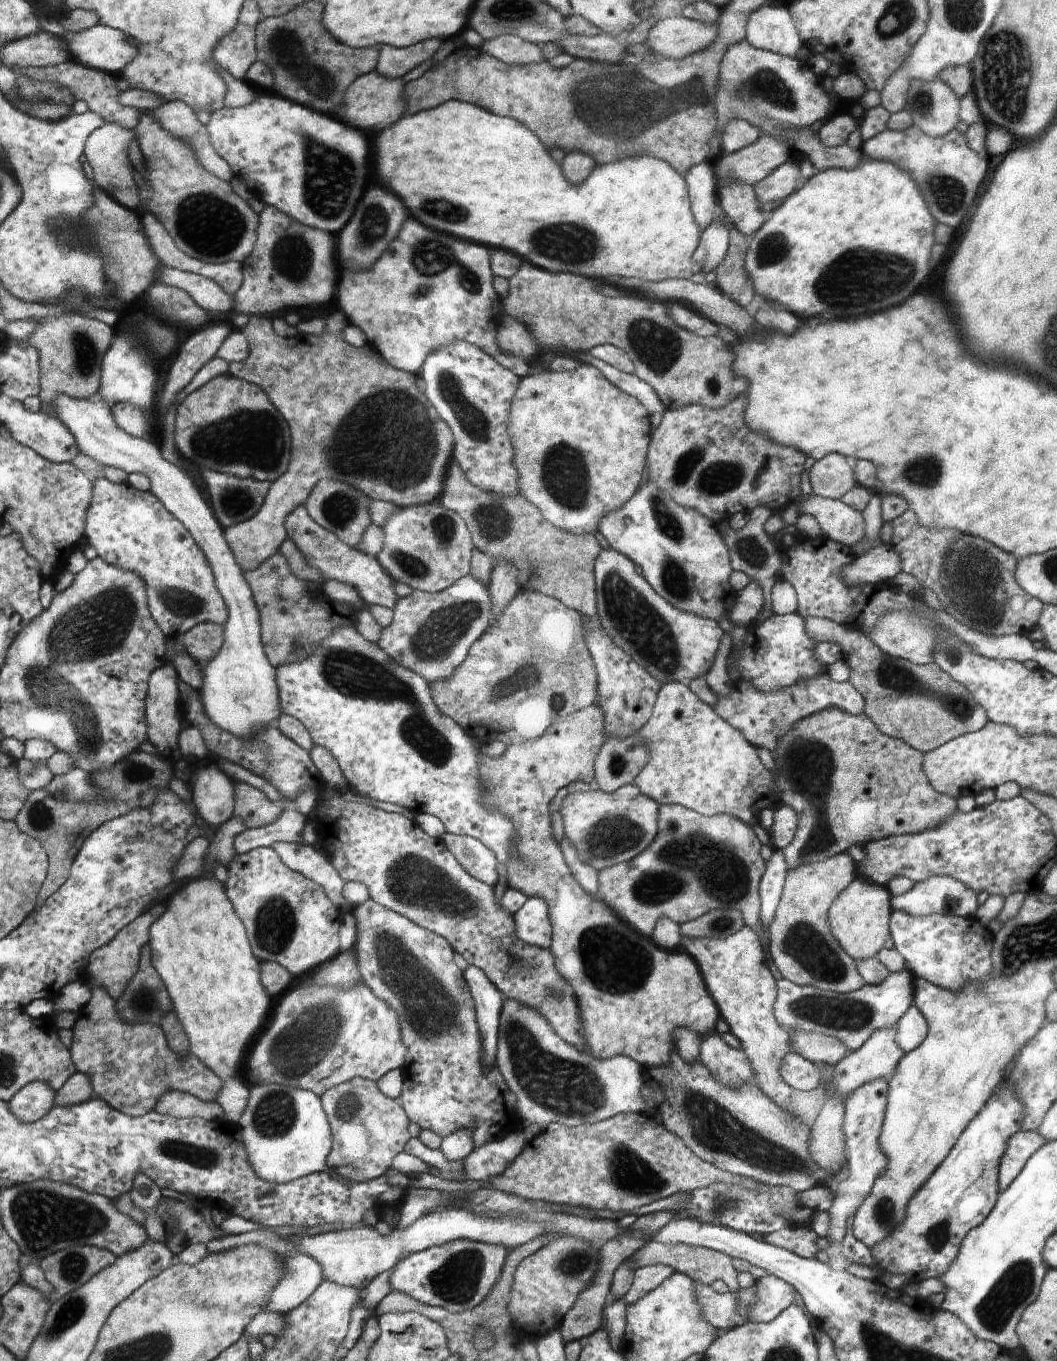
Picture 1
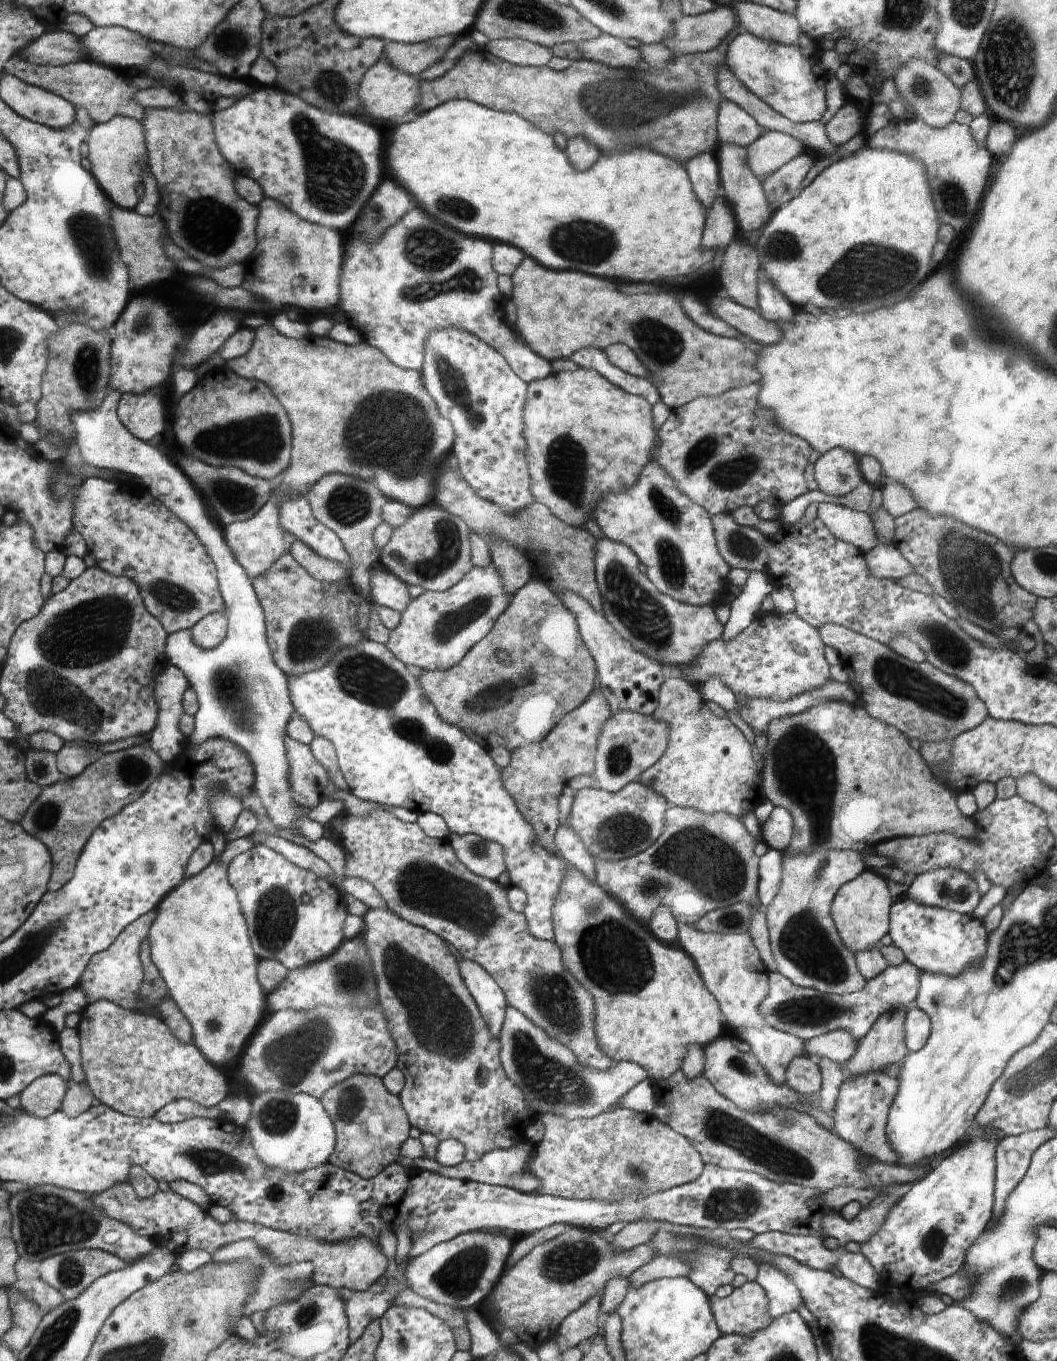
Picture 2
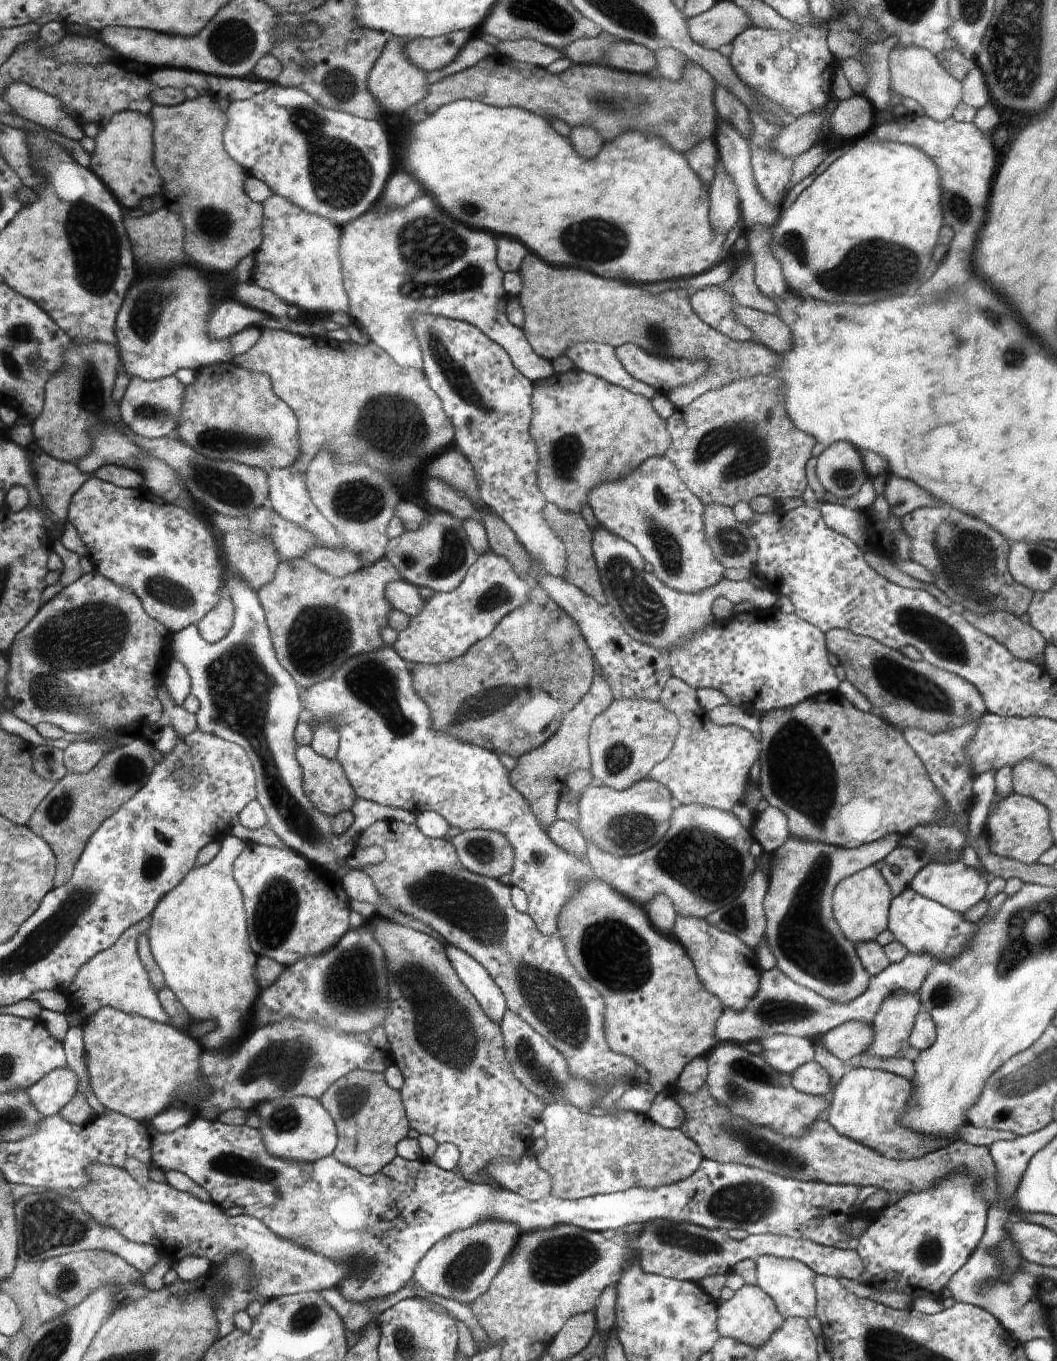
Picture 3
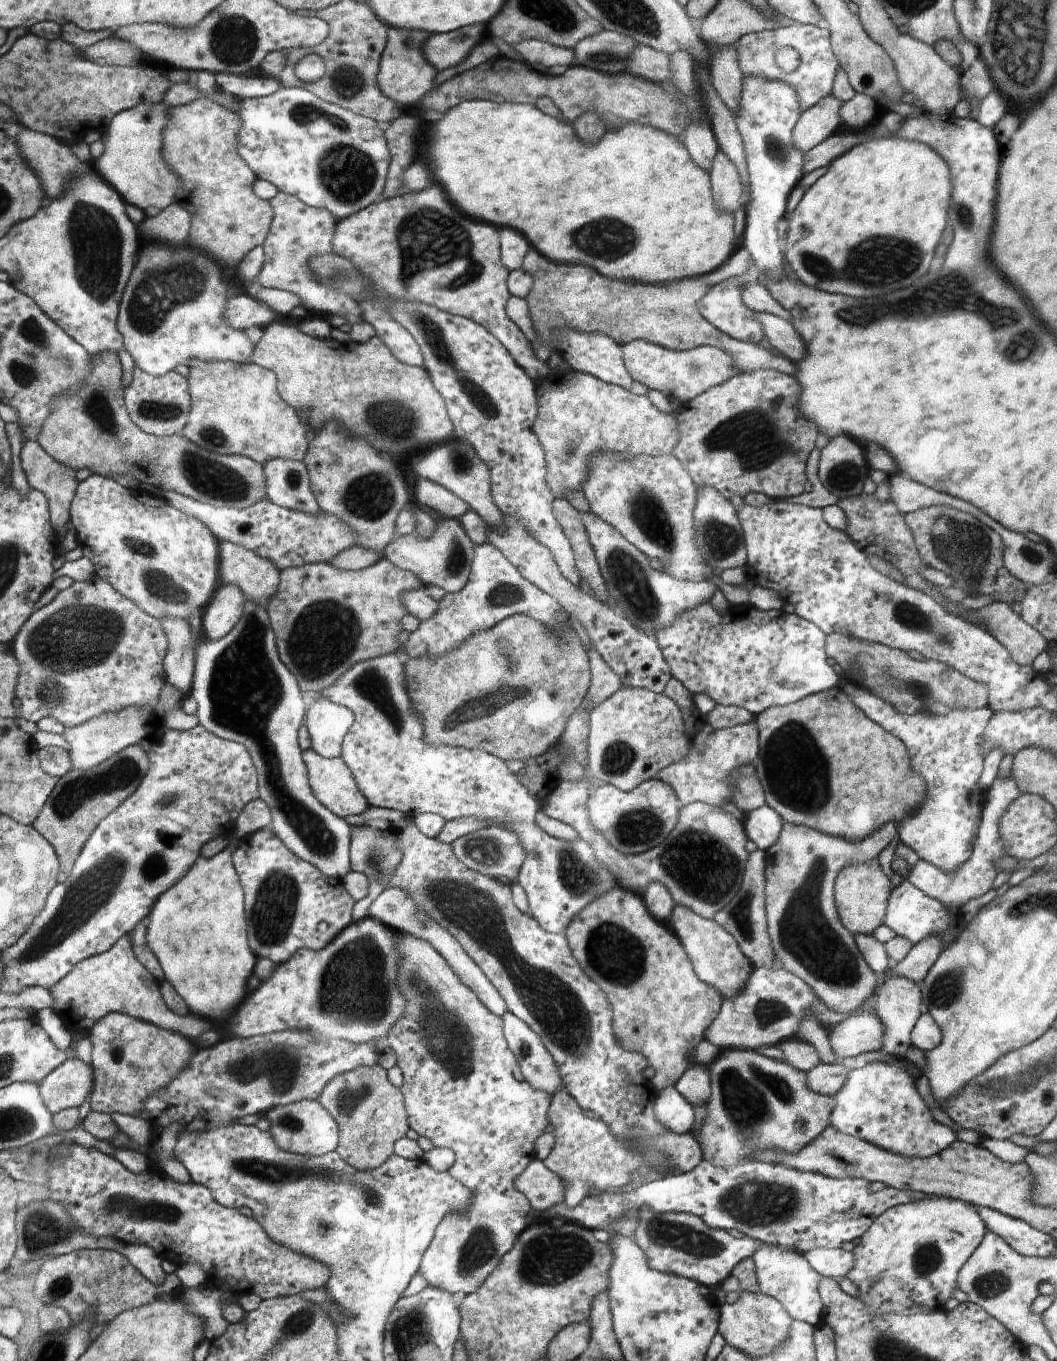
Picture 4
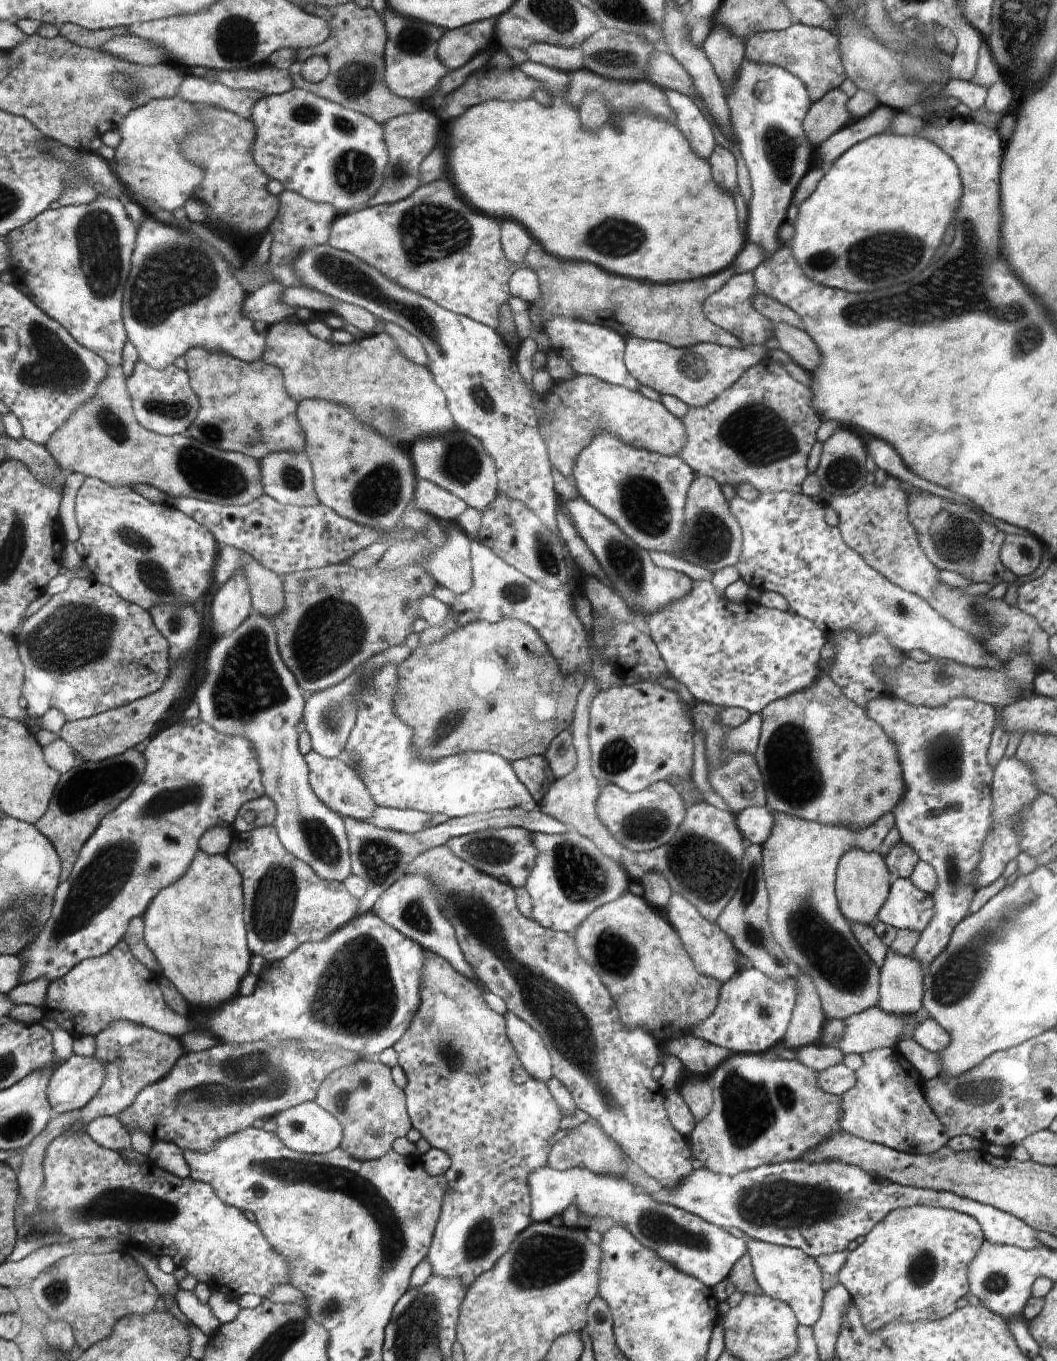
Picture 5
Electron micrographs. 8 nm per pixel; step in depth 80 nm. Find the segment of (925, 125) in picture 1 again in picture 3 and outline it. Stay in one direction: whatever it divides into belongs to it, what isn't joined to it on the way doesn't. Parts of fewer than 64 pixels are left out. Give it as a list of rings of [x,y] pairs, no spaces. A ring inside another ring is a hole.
[[[896,44],[889,53],[889,68],[892,93],[916,100],[924,108],[925,115],[934,120],[943,121],[952,117],[954,109],[961,101],[963,93],[961,82],[948,74],[936,55],[914,44]]]

